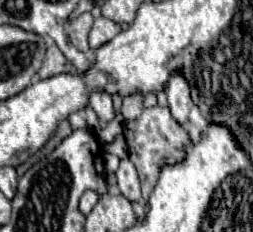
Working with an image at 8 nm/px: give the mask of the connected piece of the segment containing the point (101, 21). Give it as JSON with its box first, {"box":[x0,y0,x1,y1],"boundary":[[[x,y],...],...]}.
{"box":[90,16,122,50],"boundary":[[[104,16],[96,18],[94,24],[92,24],[92,30],[90,30],[90,48],[94,50],[94,48],[106,44],[106,42],[108,42],[110,38],[114,38],[120,30],[122,30],[120,24],[116,24],[116,22],[112,22],[112,20],[104,18]]]}

